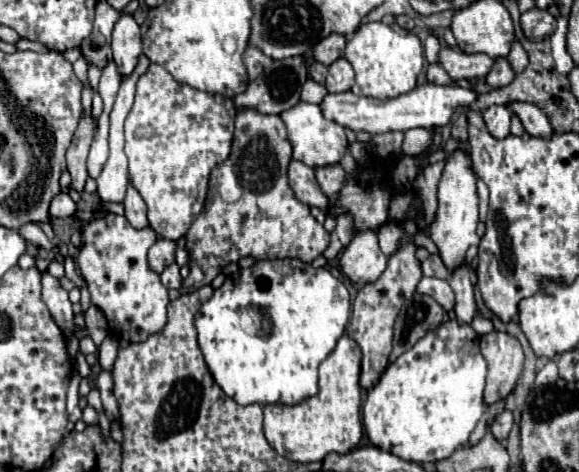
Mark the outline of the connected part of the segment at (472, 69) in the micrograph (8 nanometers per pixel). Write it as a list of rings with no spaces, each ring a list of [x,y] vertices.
[[[443,48],[439,54],[439,64],[449,72],[451,78],[475,80],[485,78],[491,72],[495,58],[487,54],[465,54],[453,48]]]

